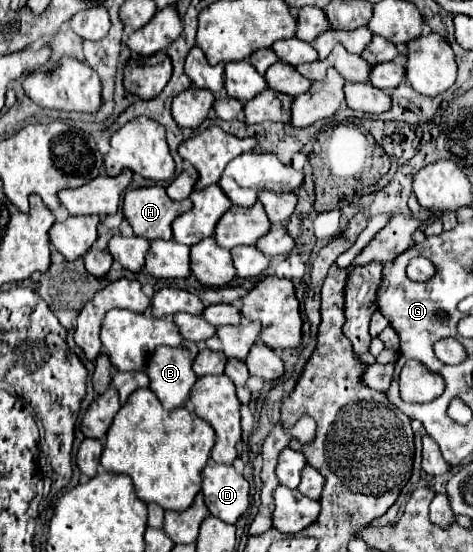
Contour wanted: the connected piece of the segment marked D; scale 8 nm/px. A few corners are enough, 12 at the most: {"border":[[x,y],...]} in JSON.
{"border":[[207,463],[201,491],[209,513],[235,523],[249,483],[233,465]]}

